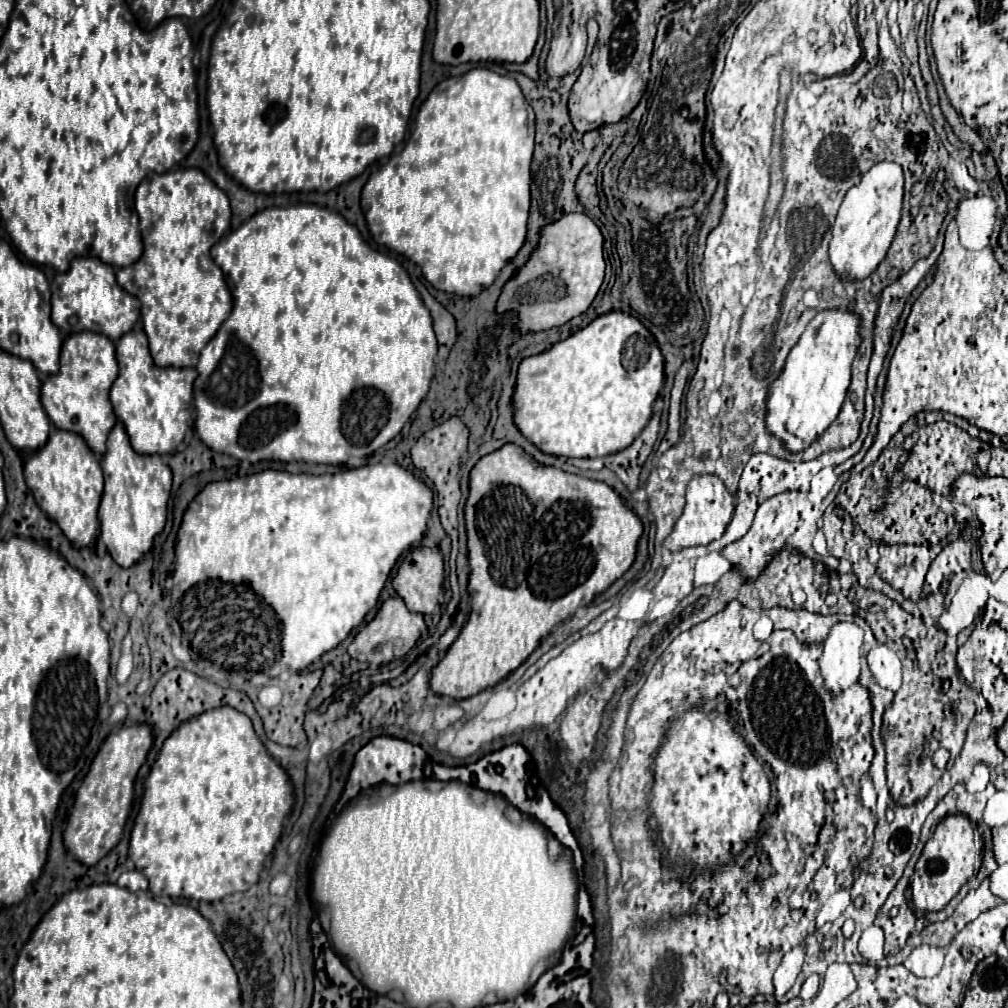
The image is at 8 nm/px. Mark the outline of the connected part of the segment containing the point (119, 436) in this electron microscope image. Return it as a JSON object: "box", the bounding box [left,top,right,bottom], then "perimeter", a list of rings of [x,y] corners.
{"box":[99,422,171,568],"perimeter":[[[119,422],[115,424],[115,428],[109,434],[107,452],[101,460],[101,466],[103,466],[103,474],[105,474],[105,492],[103,492],[101,506],[99,506],[99,522],[101,522],[101,536],[99,538],[105,544],[111,558],[119,566],[129,568],[153,548],[155,538],[165,528],[167,502],[169,502],[169,496],[171,496],[171,468],[161,456],[141,456],[141,454],[137,454],[131,448],[129,438],[125,434],[125,428]]]}

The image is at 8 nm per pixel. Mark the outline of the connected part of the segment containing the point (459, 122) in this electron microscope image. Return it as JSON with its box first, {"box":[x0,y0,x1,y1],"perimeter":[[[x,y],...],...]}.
{"box":[361,68,535,298],"perimeter":[[[475,68],[475,70],[471,70],[463,76],[443,80],[441,84],[437,84],[433,88],[429,98],[419,108],[417,118],[415,118],[415,130],[411,132],[403,150],[393,154],[389,158],[389,162],[383,168],[379,168],[377,172],[373,172],[367,180],[367,184],[363,186],[361,206],[363,206],[367,226],[369,226],[369,232],[371,232],[373,240],[377,244],[387,246],[389,250],[393,250],[397,254],[407,256],[404,267],[413,281],[427,278],[427,282],[435,290],[441,290],[441,292],[447,292],[447,294],[457,294],[457,296],[463,296],[463,298],[471,298],[471,296],[481,294],[481,290],[489,288],[497,280],[503,266],[507,266],[509,262],[515,260],[517,252],[525,244],[527,218],[529,218],[529,208],[531,208],[531,156],[533,156],[533,146],[535,146],[535,112],[529,106],[529,102],[525,100],[517,80],[513,80],[509,76],[499,76],[497,72],[487,70],[487,68]]]}

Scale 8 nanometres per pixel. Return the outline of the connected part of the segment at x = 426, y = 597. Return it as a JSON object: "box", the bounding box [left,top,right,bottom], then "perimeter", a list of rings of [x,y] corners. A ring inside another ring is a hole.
{"box":[393,548,445,614],"perimeter":[[[415,548],[409,552],[403,560],[403,564],[397,570],[397,576],[393,578],[393,588],[397,594],[405,600],[407,608],[417,614],[433,614],[435,608],[441,604],[443,596],[443,582],[445,582],[445,562],[443,554],[439,550],[431,548]]]}

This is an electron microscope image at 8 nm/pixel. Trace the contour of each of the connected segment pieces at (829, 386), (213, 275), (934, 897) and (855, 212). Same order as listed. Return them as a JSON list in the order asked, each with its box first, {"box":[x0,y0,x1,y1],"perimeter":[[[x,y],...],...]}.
[{"box":[767,308,861,452],"perimeter":[[[829,308],[817,312],[793,346],[781,376],[769,388],[767,428],[783,440],[791,452],[811,446],[837,418],[851,384],[851,364],[861,346],[861,316],[853,310]]]},{"box":[117,168,233,368],"perimeter":[[[187,168],[147,176],[135,194],[143,234],[141,258],[117,270],[117,282],[141,300],[141,322],[157,366],[193,368],[205,344],[233,310],[233,296],[209,250],[229,228],[229,198],[201,170]]]},{"box":[911,814,983,910],"perimeter":[[[955,814],[943,818],[933,836],[927,840],[923,854],[919,862],[915,864],[915,874],[911,876],[911,892],[913,892],[913,904],[919,902],[925,906],[925,910],[943,910],[949,900],[961,890],[963,884],[971,876],[975,876],[983,862],[983,840],[981,834],[973,828],[969,818],[965,814]]]},{"box":[829,162,903,280],"perimeter":[[[877,162],[857,186],[853,186],[839,208],[829,244],[829,260],[841,276],[861,280],[869,276],[885,258],[903,212],[903,168],[895,162]]]}]

